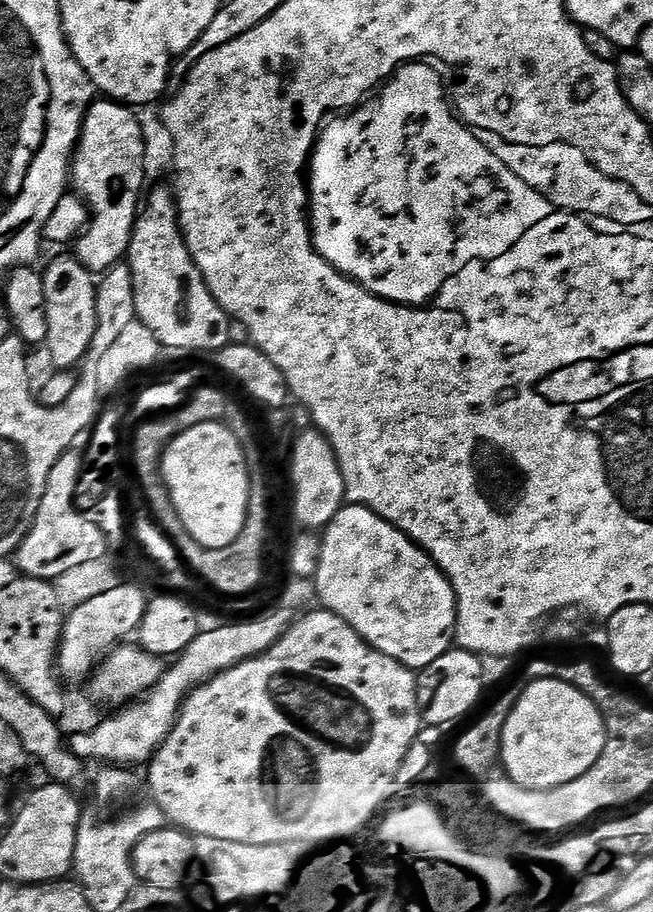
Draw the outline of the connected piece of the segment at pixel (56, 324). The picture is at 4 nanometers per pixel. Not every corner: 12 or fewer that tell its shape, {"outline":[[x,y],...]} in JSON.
{"outline":[[72,254],[50,261],[46,347],[56,370],[83,361],[97,281]]}

